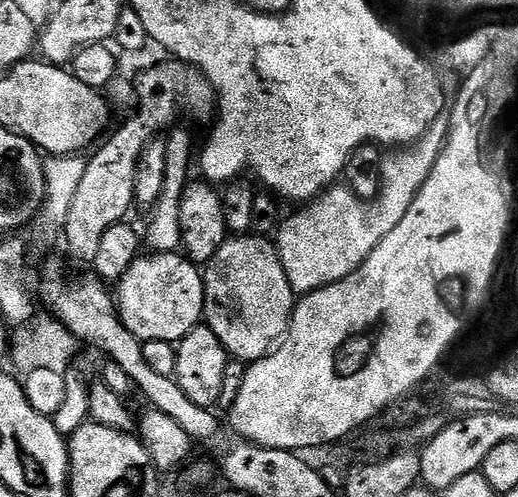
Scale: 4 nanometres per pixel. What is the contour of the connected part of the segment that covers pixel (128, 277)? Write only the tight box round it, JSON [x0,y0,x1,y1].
[117,253,203,344]

